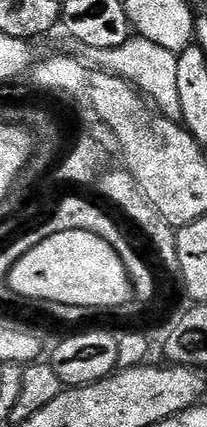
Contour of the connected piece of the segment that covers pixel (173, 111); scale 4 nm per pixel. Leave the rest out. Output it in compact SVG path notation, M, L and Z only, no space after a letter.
M136 35L130 37L122 46L115 46L114 49L84 47L82 66L86 71L103 71L104 74L116 75L127 80L154 105L155 103L158 105L159 114L163 118L176 122L183 120L182 103L178 92L177 52L165 49L162 45L155 44L154 41L146 41L145 38Z

